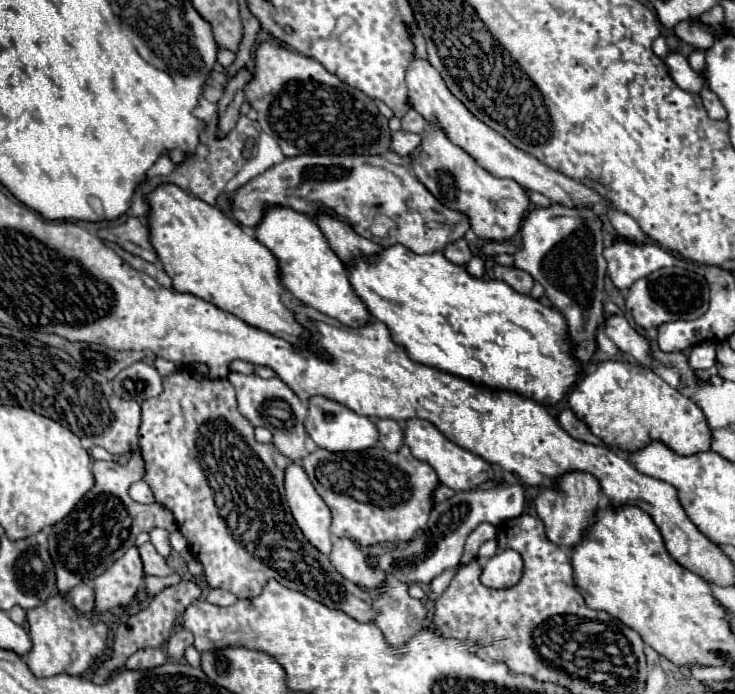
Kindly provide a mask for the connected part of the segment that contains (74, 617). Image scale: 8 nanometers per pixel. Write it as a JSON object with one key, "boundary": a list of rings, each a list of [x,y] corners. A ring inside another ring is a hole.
{"boundary":[[[56,594],[48,598],[44,606],[32,608],[26,612],[28,626],[30,626],[30,638],[32,638],[32,650],[24,656],[30,672],[38,678],[56,676],[56,674],[72,674],[82,676],[90,670],[96,658],[100,658],[106,652],[106,640],[108,640],[108,626],[104,622],[92,624],[84,614],[74,610],[74,606],[68,602],[64,594]]]}

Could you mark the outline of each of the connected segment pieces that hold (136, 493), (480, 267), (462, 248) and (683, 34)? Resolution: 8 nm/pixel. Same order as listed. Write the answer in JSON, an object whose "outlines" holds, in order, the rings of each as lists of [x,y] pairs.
{"outlines":[[[[136,482],[130,486],[130,498],[140,502],[140,504],[152,504],[154,502],[154,494],[150,490],[150,486],[146,482]]],[[[474,256],[474,258],[466,264],[466,270],[468,270],[470,276],[482,278],[482,274],[484,274],[484,260],[482,260],[480,256]]],[[[456,240],[452,244],[448,244],[444,248],[444,256],[452,262],[452,264],[458,264],[458,266],[464,266],[470,258],[472,258],[472,252],[466,244],[466,240]]],[[[682,21],[675,26],[675,34],[693,48],[707,51],[714,43],[714,36],[701,29],[695,22]]]]}

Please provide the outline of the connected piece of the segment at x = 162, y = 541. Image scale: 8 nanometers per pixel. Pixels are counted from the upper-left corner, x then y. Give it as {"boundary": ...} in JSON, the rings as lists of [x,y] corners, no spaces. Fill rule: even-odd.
{"boundary":[[[156,528],[156,530],[150,532],[150,542],[156,546],[156,550],[158,550],[160,556],[164,556],[164,558],[170,556],[170,552],[172,552],[172,546],[170,546],[170,532]]]}

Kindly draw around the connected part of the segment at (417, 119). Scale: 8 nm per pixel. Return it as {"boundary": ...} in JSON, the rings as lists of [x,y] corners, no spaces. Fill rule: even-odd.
{"boundary":[[[408,110],[406,114],[404,114],[404,118],[402,118],[402,128],[406,130],[406,132],[414,132],[414,134],[422,134],[424,130],[426,130],[426,120],[416,112],[416,110]]]}

